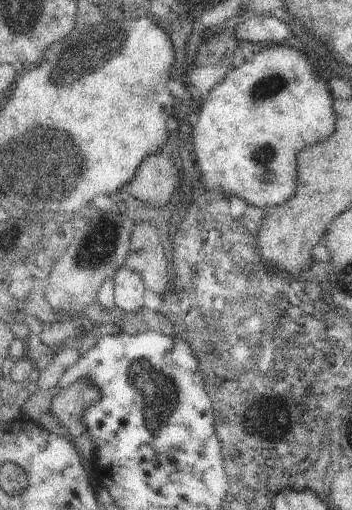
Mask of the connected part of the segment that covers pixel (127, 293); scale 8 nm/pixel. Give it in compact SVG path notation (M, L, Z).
M126 265L118 270L116 281L117 306L126 312L140 313L144 306L146 280L138 270L132 270Z

